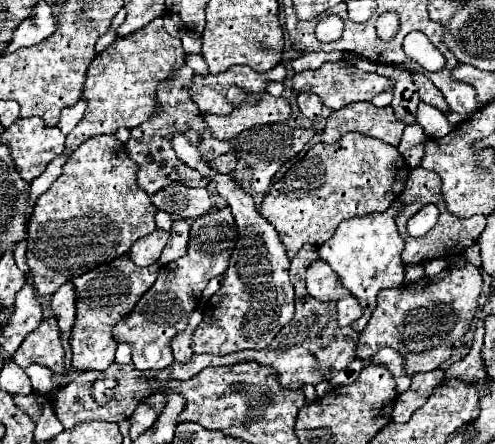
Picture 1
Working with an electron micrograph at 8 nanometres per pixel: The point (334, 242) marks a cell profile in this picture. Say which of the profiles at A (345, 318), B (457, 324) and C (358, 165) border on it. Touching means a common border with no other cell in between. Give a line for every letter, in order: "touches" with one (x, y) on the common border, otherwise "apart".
A: touches (359, 304)
B: touches (375, 302)
C: touches (355, 217)

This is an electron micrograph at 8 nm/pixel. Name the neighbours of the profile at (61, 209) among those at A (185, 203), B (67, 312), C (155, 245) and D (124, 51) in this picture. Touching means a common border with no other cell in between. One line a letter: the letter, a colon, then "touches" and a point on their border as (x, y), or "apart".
A: touches (153, 204)
B: touches (59, 289)
C: touches (141, 237)
D: touches (91, 137)

